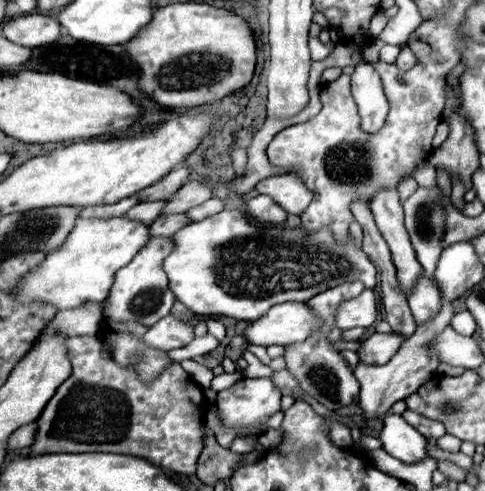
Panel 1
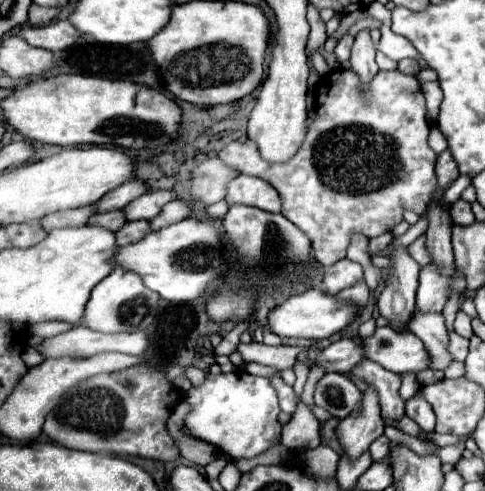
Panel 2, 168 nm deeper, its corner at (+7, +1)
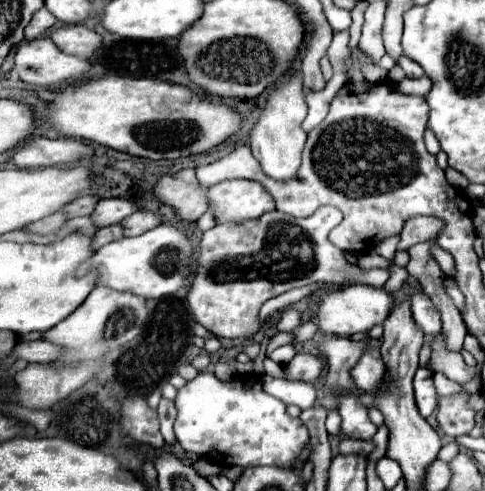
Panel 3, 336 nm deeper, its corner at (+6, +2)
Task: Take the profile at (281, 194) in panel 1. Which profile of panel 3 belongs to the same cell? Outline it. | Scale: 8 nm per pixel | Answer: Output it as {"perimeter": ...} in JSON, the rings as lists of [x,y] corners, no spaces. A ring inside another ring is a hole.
{"perimeter":[[[230,179],[222,181],[206,191],[210,211],[216,223],[238,223],[246,219],[258,219],[274,209],[274,199],[256,181]]]}

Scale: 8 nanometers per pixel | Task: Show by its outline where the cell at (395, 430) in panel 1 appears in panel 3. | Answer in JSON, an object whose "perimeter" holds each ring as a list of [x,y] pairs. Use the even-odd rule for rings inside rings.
{"perimeter":[[[366,337],[366,343],[368,343],[368,349],[362,353],[362,357],[358,359],[358,365],[352,369],[352,377],[354,377],[360,391],[370,393],[382,385],[384,363],[380,359],[382,341]]]}

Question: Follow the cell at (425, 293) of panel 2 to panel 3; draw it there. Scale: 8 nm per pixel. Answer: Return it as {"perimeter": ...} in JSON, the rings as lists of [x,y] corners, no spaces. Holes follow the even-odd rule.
{"perimeter":[[[418,293],[412,297],[412,317],[424,335],[434,337],[440,333],[440,313],[426,293]]]}

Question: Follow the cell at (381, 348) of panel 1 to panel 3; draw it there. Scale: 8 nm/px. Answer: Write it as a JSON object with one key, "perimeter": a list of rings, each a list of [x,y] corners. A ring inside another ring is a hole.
{"perimeter":[[[298,353],[288,365],[282,367],[284,375],[292,381],[304,381],[304,383],[312,383],[314,379],[320,377],[322,371],[322,359],[318,355],[306,355],[306,353]]]}

